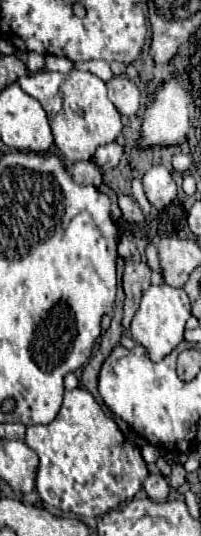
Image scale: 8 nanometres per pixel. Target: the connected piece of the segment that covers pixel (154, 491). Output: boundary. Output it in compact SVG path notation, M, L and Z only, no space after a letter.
M150 474L144 482L144 490L150 500L154 502L164 502L168 496L168 482L164 480L162 474Z

